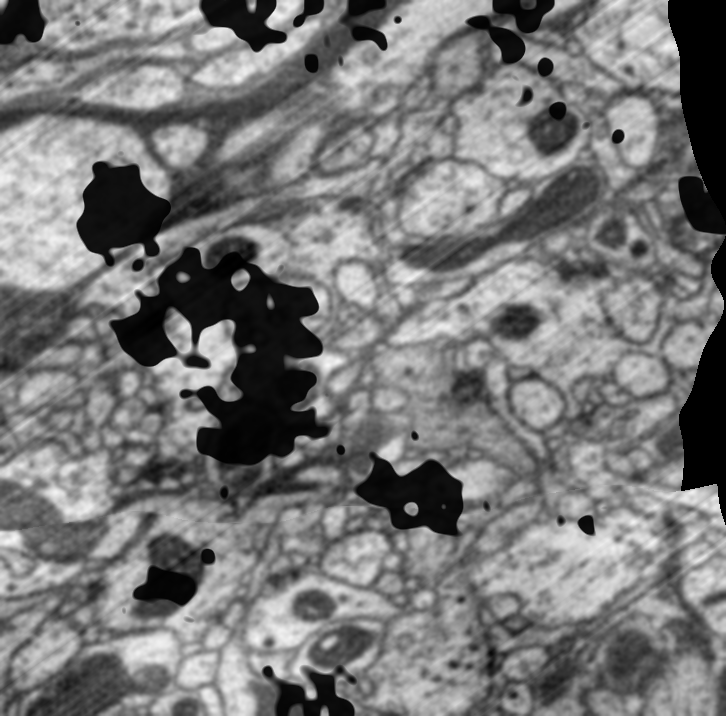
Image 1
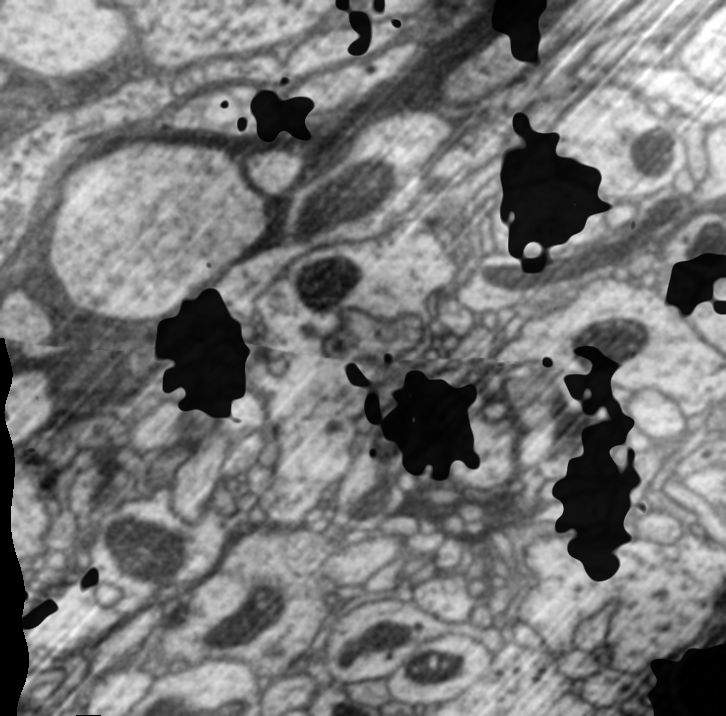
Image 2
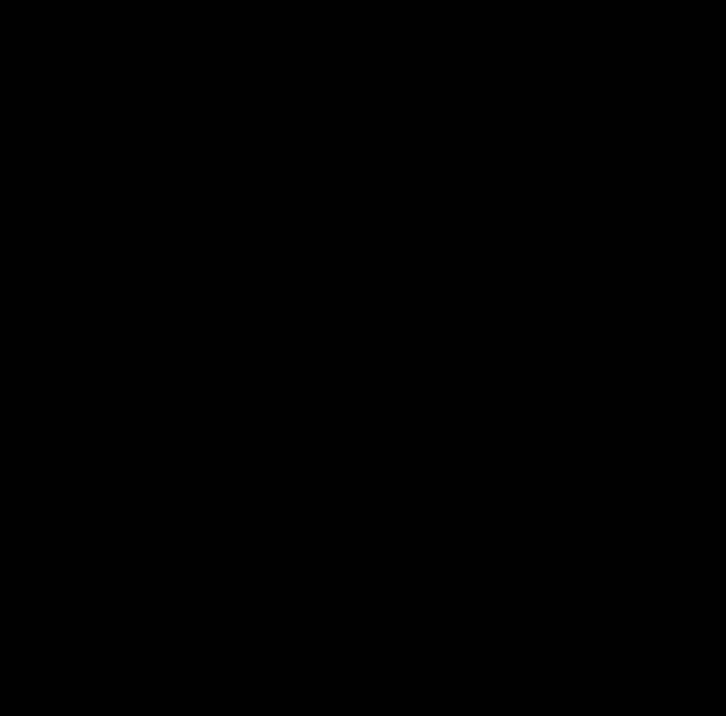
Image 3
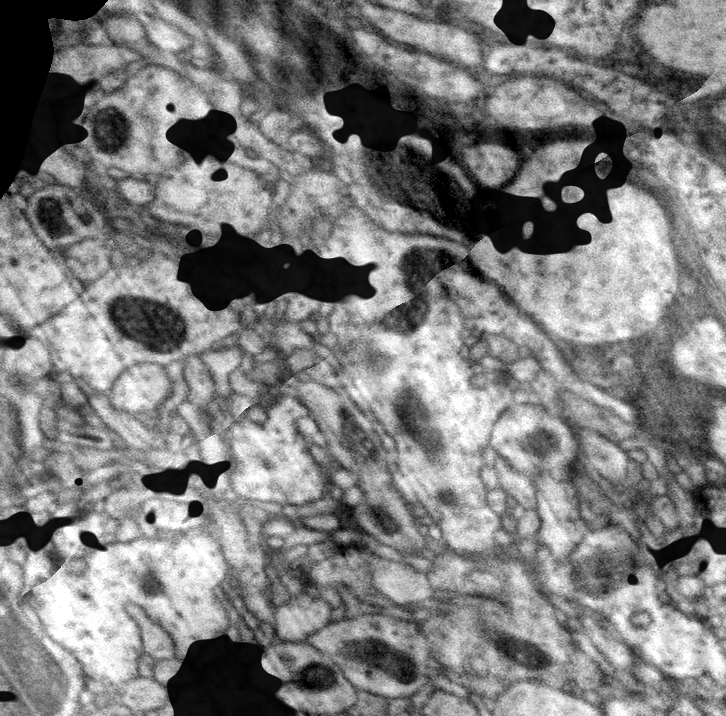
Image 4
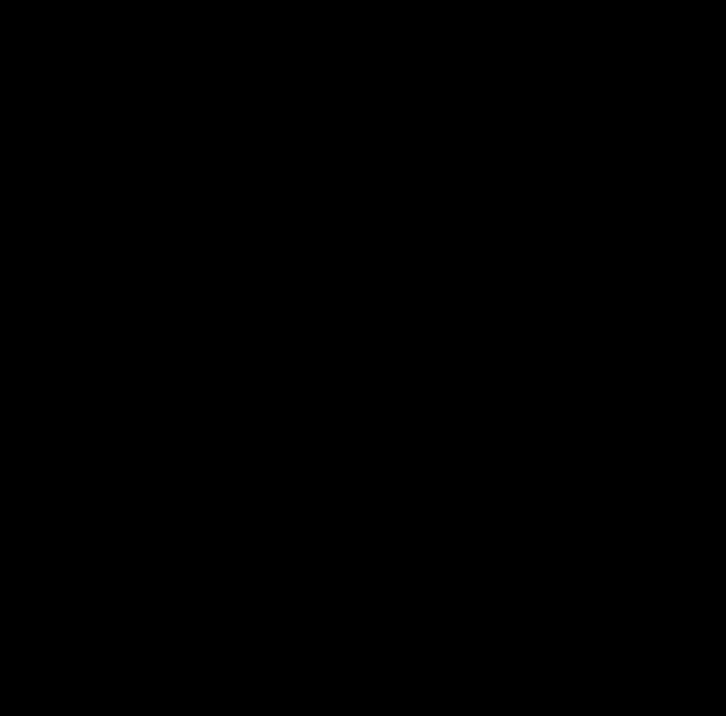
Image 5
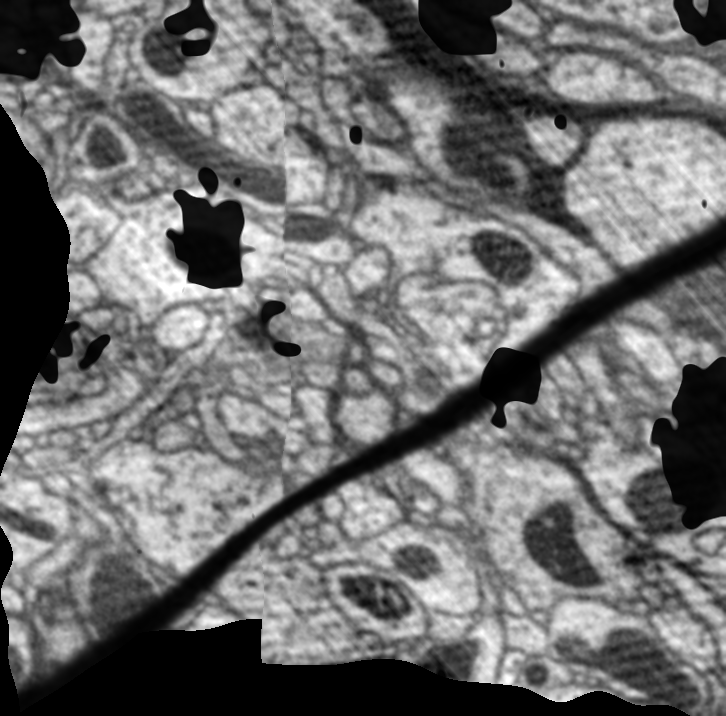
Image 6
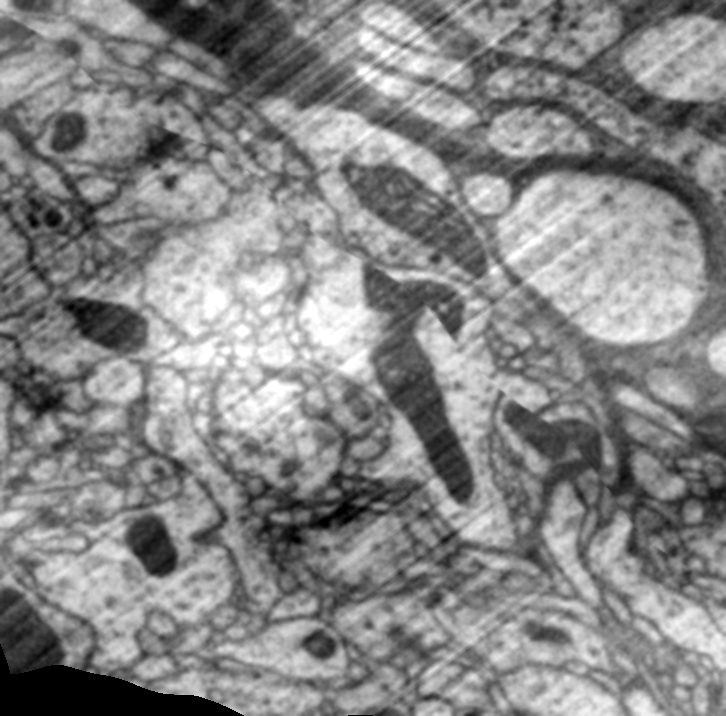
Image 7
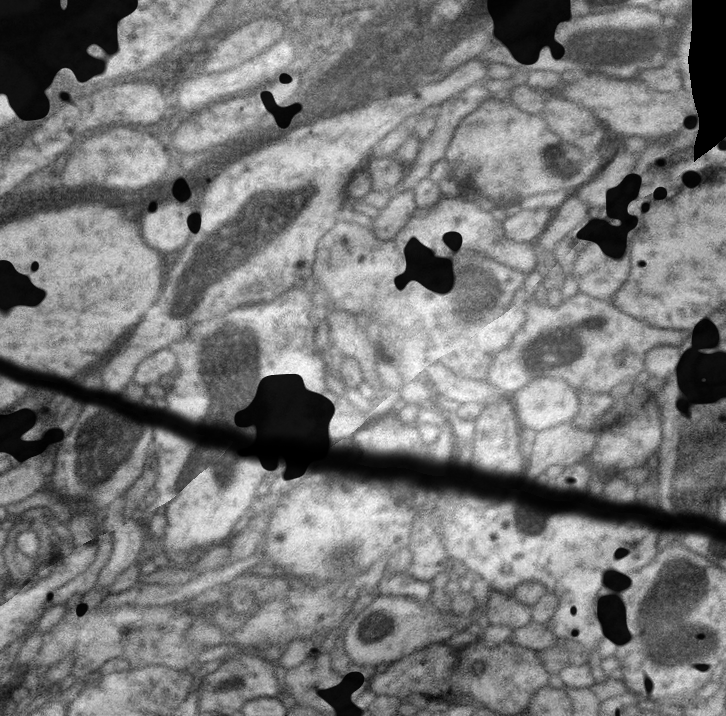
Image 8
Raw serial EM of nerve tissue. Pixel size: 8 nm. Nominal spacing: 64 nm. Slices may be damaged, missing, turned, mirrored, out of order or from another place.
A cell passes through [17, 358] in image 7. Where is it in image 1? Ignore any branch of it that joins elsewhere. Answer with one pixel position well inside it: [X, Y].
[640, 376]

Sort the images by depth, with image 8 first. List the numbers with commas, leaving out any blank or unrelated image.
8, 7, 4, 2, 6, 1

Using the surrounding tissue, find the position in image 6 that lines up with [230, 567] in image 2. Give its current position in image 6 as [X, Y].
[584, 506]

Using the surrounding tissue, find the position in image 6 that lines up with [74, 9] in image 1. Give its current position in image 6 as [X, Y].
[663, 3]

